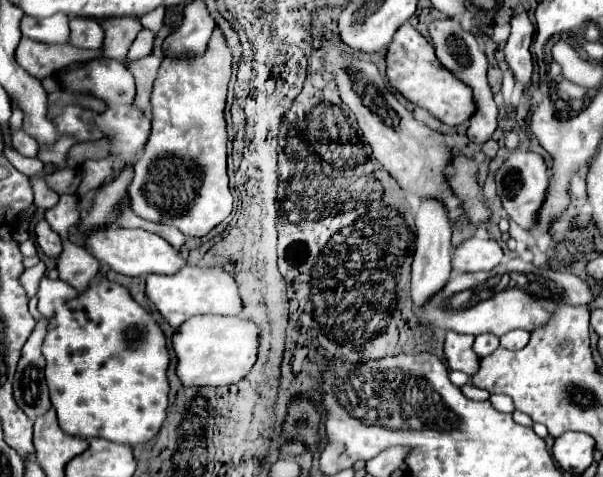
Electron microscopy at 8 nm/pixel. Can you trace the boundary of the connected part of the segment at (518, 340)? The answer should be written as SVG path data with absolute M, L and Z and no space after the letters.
M516 329L516 331L510 331L510 333L502 335L500 337L500 345L506 347L506 349L522 349L528 343L528 339L530 339L528 331Z

